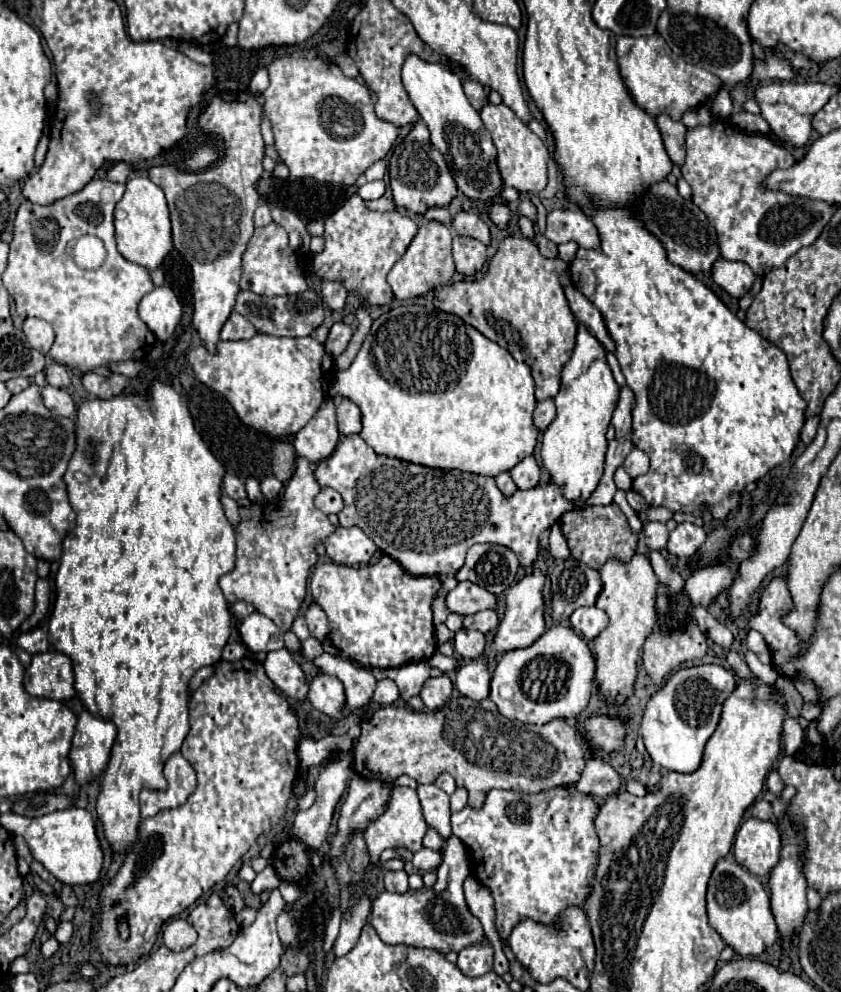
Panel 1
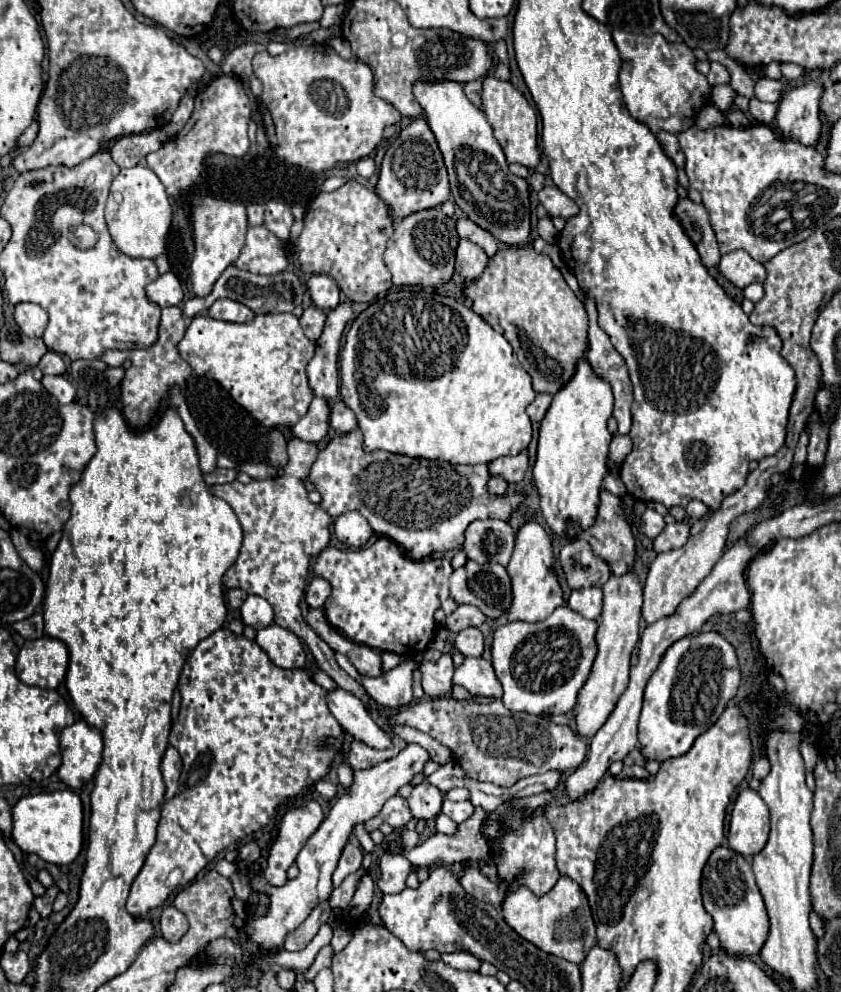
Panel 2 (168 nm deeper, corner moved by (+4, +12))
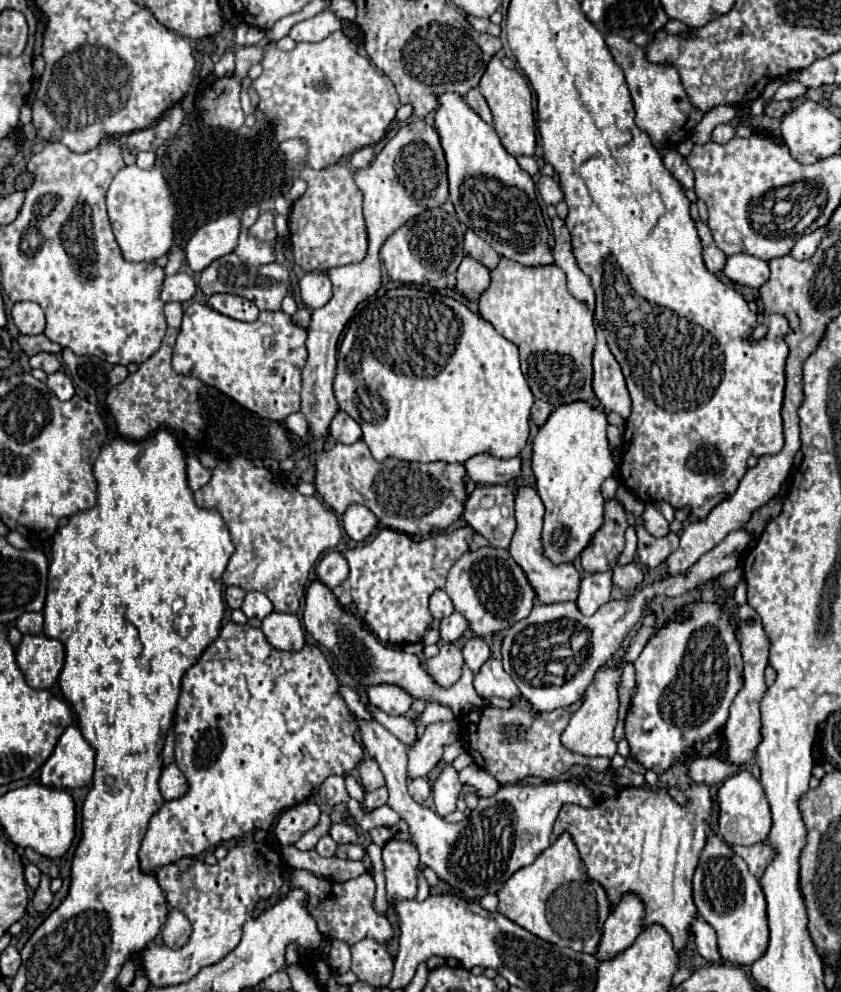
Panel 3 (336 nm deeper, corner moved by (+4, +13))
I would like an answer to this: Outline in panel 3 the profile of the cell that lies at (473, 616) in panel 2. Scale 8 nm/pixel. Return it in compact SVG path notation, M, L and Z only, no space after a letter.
M452 613L450 617L444 617L440 621L440 639L444 643L454 643L456 639L462 637L462 633L468 629L468 623L466 619L460 615L460 613Z

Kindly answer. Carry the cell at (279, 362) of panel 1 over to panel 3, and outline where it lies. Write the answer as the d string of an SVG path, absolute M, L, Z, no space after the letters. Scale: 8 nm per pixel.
M194 301L184 311L172 367L180 375L190 373L216 387L248 411L282 423L290 413L300 411L300 373L306 357L306 329L294 325L286 313L262 311L254 323L244 323Z

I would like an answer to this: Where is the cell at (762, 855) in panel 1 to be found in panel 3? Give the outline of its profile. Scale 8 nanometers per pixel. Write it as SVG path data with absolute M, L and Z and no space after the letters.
M748 769L730 775L718 789L718 833L724 841L728 845L756 845L768 837L770 827L770 805L760 781Z

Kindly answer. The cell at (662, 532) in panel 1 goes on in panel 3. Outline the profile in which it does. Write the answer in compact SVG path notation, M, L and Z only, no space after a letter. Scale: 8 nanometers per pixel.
M650 503L646 505L646 511L644 511L642 519L644 519L644 527L646 527L648 533L654 535L654 537L664 537L664 535L670 533L668 521L662 517L662 513L660 513L654 505L650 505Z

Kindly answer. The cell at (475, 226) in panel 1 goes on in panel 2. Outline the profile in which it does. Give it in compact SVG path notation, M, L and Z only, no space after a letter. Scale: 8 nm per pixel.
M462 216L458 222L456 222L456 230L458 230L458 236L460 238L468 238L472 242L476 242L480 248L484 248L484 252L488 256L494 256L496 250L498 250L498 240L488 234L488 230L476 226L476 222L472 222L468 216Z

